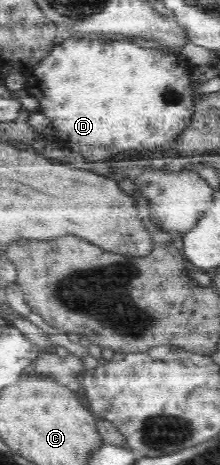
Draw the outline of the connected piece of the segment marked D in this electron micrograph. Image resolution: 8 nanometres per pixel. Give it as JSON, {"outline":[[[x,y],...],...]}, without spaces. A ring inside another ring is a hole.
{"outline":[[[66,34],[62,43],[54,46],[47,56],[28,69],[25,90],[39,101],[39,108],[53,125],[55,139],[70,150],[79,153],[87,162],[109,160],[117,152],[144,150],[149,152],[163,147],[168,160],[179,156],[176,138],[189,124],[198,95],[191,88],[195,65],[179,55],[145,49],[125,38],[110,40],[77,40]]]}

